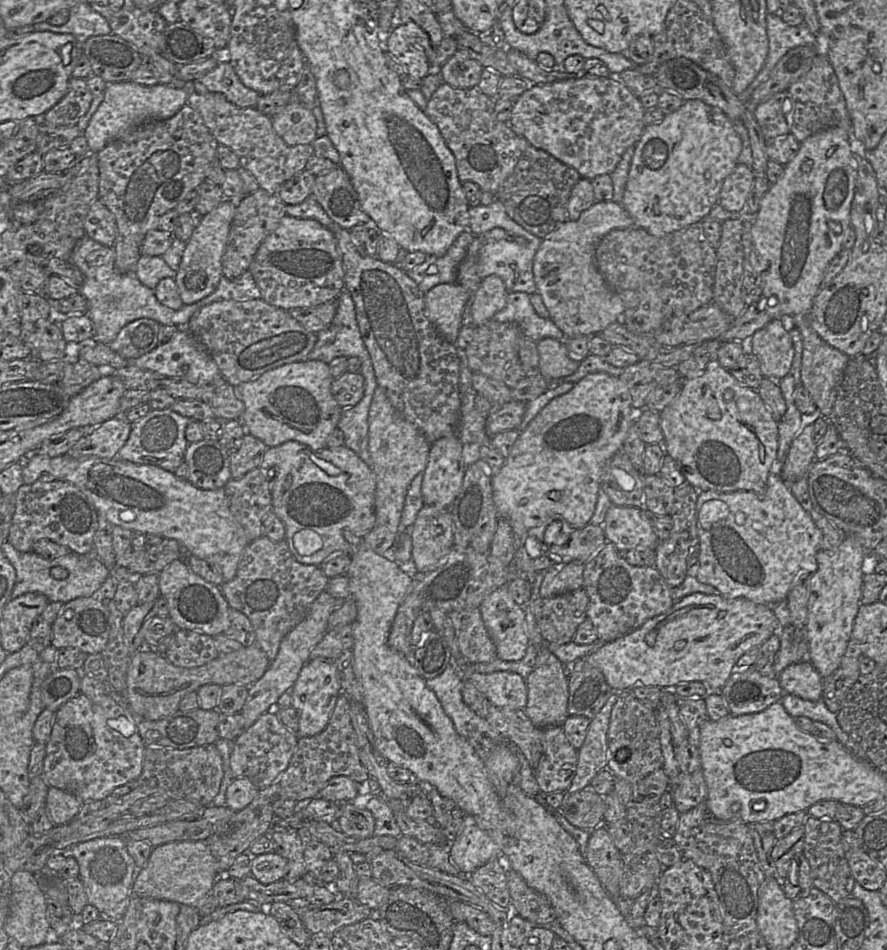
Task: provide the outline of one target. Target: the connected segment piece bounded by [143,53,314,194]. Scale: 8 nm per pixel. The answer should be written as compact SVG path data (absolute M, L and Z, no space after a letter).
M159 53L143 57L154 66L159 83L187 92L187 104L203 118L205 125L219 145L233 150L239 158L239 165L251 173L259 188L269 194L276 194L283 183L302 172L309 158L314 154L312 144L288 145L274 130L270 116L259 112L255 107L241 108L229 102L224 95L208 91L200 82L183 81L176 76L177 65Z

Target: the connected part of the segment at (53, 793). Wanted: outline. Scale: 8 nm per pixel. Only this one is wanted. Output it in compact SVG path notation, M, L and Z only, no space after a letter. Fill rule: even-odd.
M50 786L47 791L45 808L54 826L69 823L78 814L83 802L75 795Z

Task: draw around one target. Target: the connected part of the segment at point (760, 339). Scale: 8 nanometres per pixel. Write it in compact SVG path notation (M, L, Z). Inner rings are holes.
M773 319L766 326L756 331L751 337L747 337L743 341L741 341L744 353L753 354L757 358L760 365L761 373L765 378L778 381L786 376L790 371L792 360L794 357L793 342L789 334L789 331L792 328L795 327L790 327L788 324L784 324L781 319Z

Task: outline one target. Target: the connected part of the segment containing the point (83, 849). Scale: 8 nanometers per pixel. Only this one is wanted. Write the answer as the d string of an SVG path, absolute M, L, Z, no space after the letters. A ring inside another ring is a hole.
M99 837L72 845L67 855L74 857L79 865L81 880L87 897L87 904L93 905L101 914L119 922L125 914L132 885L139 868L128 853L123 837Z

